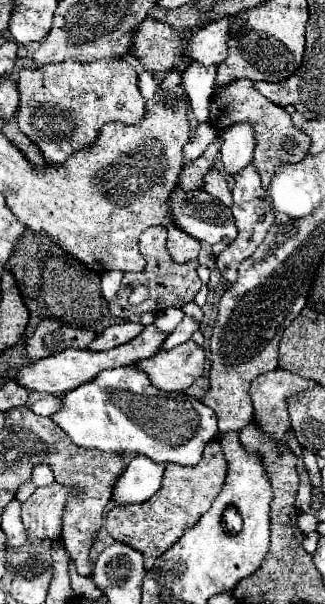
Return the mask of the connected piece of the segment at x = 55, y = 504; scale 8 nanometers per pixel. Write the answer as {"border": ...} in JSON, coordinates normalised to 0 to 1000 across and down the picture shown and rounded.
{"border":[[[166,798],[111,808],[111,815],[68,834],[68,864],[98,897],[178,894],[191,881],[197,834],[222,821],[215,808]]]}

